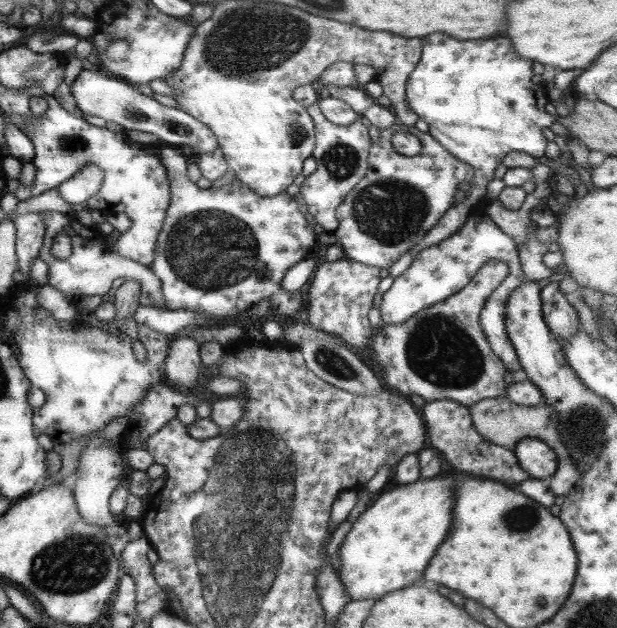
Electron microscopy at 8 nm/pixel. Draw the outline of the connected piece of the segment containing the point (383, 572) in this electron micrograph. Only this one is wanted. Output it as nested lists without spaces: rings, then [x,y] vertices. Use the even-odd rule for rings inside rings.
[[[451,476],[418,479],[389,491],[382,491],[367,505],[365,511],[351,523],[350,530],[337,550],[339,570],[336,574],[339,581],[343,583],[345,594],[349,595],[349,601],[377,600],[388,592],[413,585],[417,578],[423,576],[425,564],[431,560],[437,544],[445,540],[445,532],[449,532],[449,516],[453,506],[453,483],[455,482]]]

